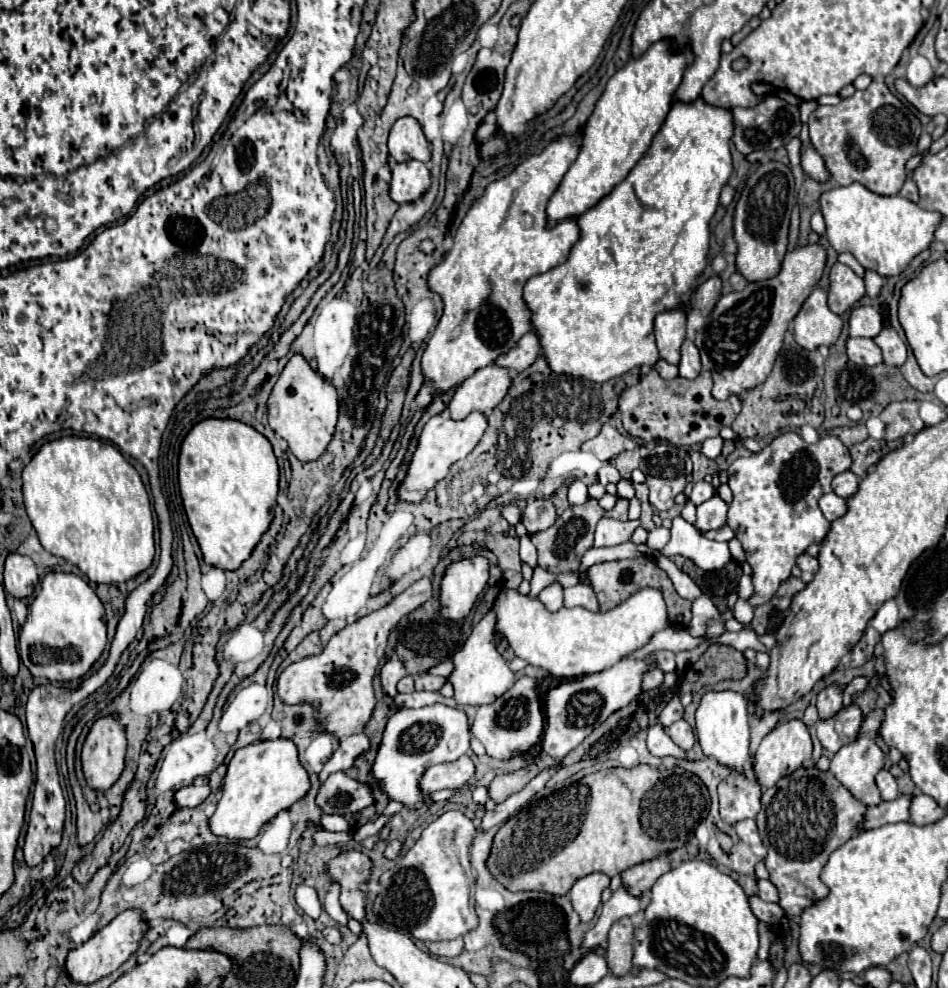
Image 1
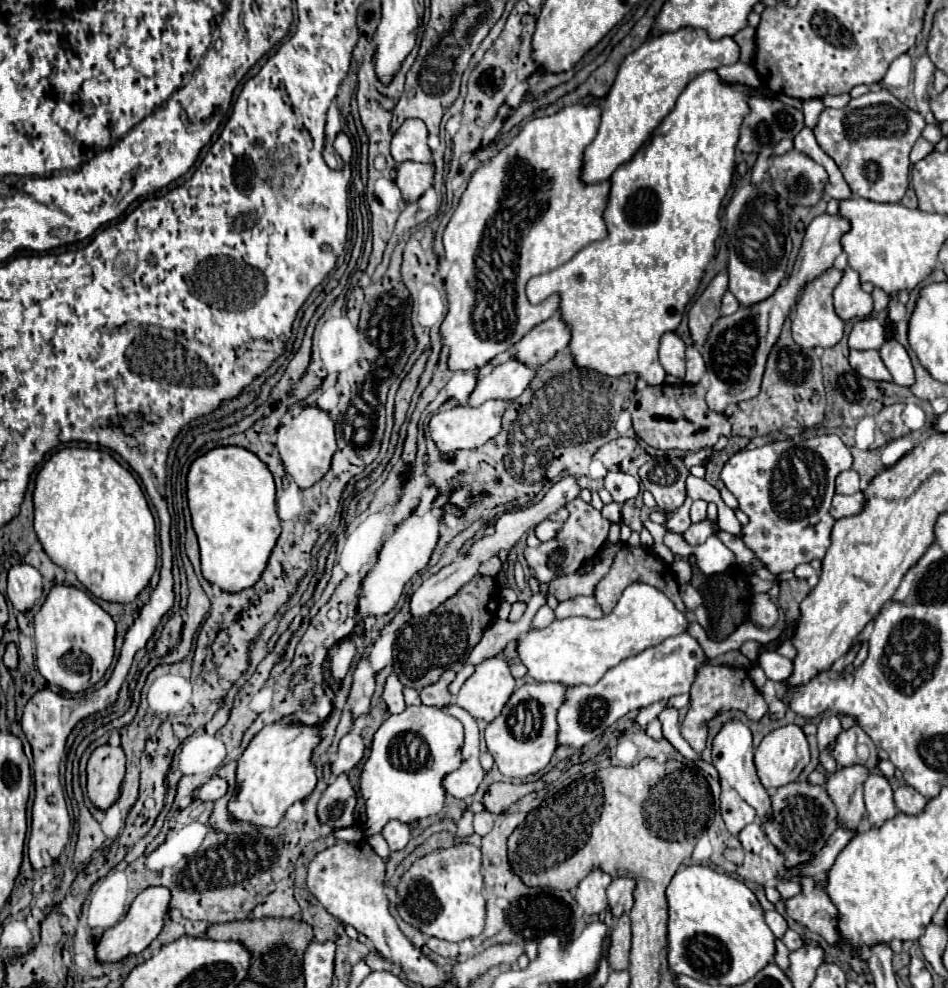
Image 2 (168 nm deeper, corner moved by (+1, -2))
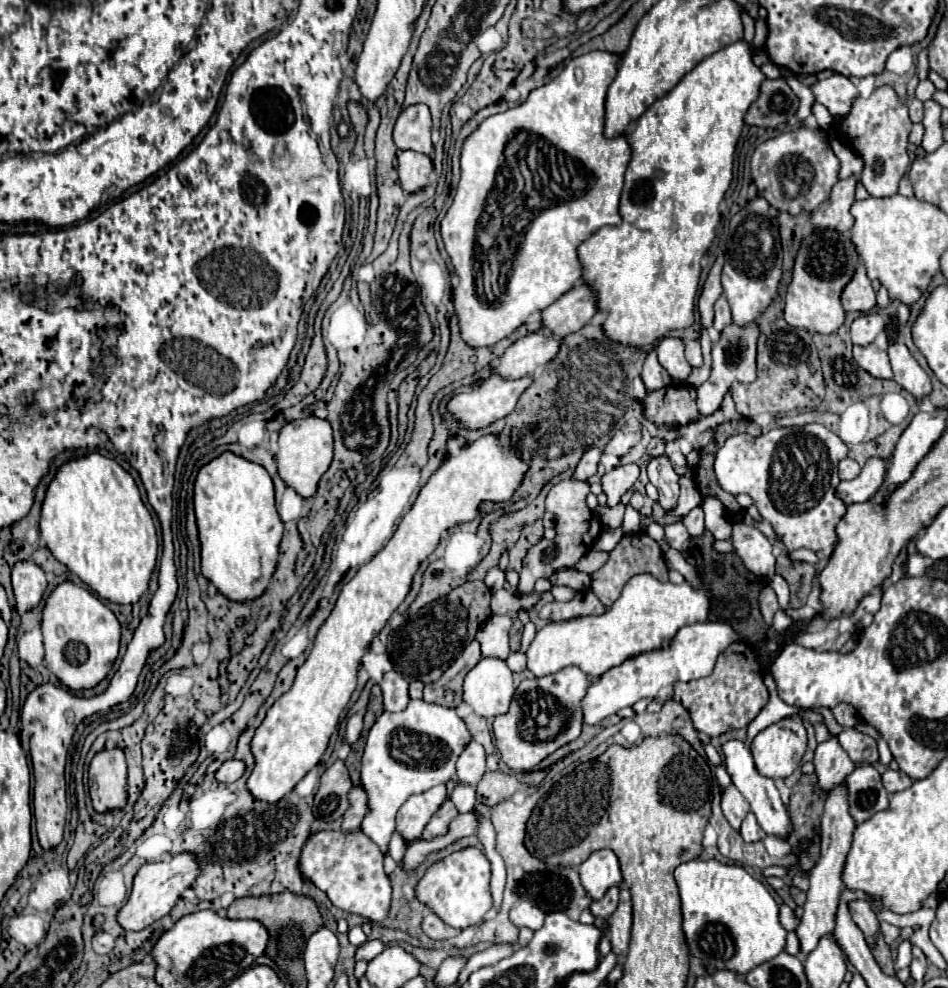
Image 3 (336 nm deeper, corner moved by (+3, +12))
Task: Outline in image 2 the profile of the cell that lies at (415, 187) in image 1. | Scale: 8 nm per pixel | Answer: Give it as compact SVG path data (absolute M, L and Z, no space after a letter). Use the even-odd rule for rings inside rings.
M403 161L397 167L395 183L401 189L403 199L407 203L413 203L433 185L433 165L415 163L415 161Z

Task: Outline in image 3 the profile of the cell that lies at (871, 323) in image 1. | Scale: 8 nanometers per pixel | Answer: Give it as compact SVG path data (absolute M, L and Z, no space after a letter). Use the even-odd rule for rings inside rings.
M871 311L871 313L865 313L861 317L857 317L851 325L851 339L855 345L871 345L875 341L875 337L885 329L885 319Z

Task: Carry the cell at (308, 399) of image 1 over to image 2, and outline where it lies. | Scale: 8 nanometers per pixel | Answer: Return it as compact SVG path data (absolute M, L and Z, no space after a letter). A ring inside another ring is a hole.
M303 407L299 415L291 419L289 425L279 425L277 429L277 449L287 473L295 479L299 487L311 487L319 481L331 465L331 455L337 449L335 443L335 423L327 411L313 407Z

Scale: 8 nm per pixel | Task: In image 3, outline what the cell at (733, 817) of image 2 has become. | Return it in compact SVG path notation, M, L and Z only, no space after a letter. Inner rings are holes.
M729 785L727 791L723 793L721 807L723 807L723 813L725 813L727 821L729 821L729 825L739 831L741 821L749 813L749 803L745 801L745 797L739 793L739 789L735 785Z

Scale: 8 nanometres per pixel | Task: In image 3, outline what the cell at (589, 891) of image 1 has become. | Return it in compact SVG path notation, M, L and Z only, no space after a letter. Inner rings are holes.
M601 849L589 855L587 861L579 865L581 885L591 895L591 899L601 899L611 887L623 883L619 873L619 859L611 849Z

